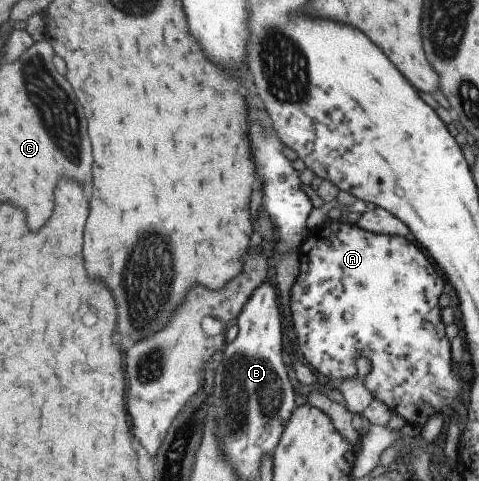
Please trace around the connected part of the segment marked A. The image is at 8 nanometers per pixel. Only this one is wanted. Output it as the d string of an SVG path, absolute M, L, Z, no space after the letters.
M338 219L325 220L312 228L307 228L301 243L298 245L298 272L289 291L290 325L296 335L296 349L307 360L307 363L313 366L315 371L322 373L329 381L336 379L339 382L342 379L356 376L355 359L361 356L365 357L369 361L370 367L364 376L364 384L372 393L372 399L379 399L387 405L392 413L401 415L405 423L409 422L412 426L421 429L423 423L431 415L439 414L442 418L445 417L440 412L441 407L450 407L450 403L455 399L455 396L459 396L461 386L463 386L459 377L455 379L455 373L451 367L450 343L445 338L444 325L439 315L441 309L437 305L437 298L444 290L443 279L437 275L437 271L433 269L429 259L423 255L423 251L415 243L407 243L407 247L405 247L405 239L401 239L401 236L376 234L361 229L357 224L343 223Z

